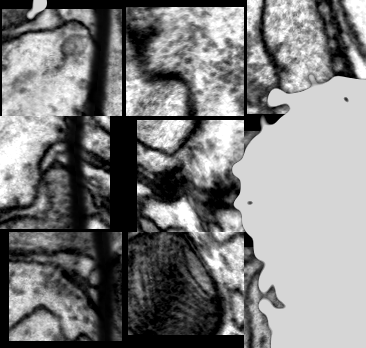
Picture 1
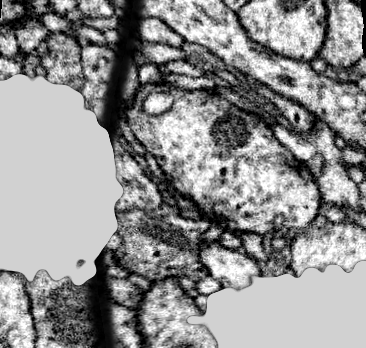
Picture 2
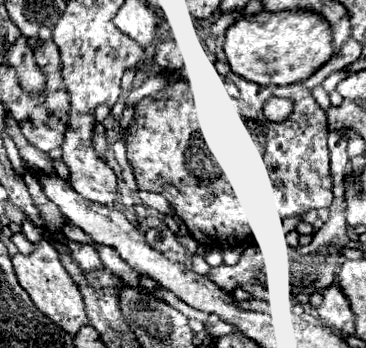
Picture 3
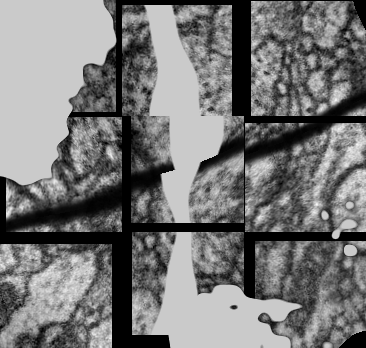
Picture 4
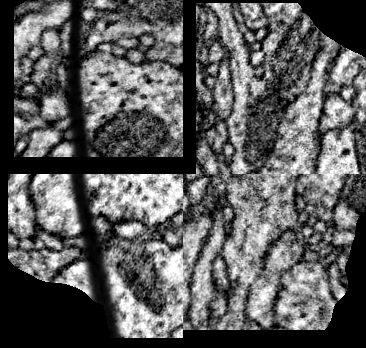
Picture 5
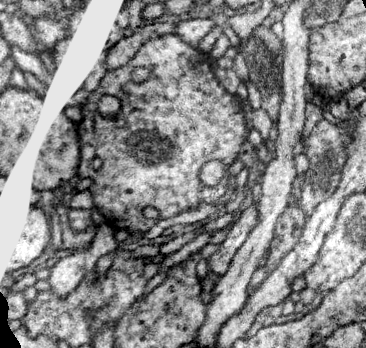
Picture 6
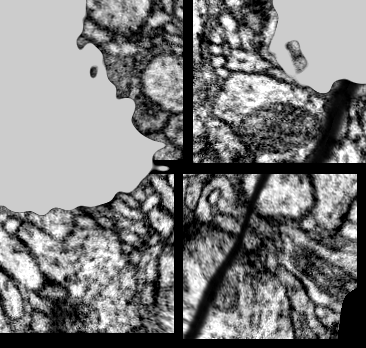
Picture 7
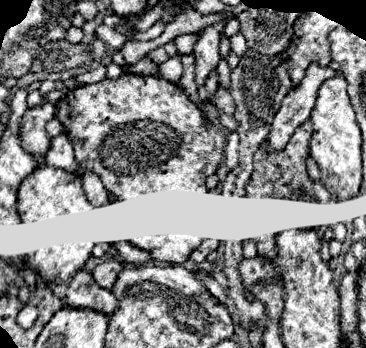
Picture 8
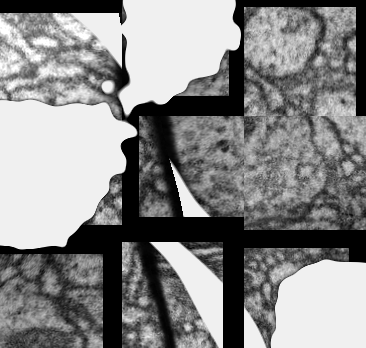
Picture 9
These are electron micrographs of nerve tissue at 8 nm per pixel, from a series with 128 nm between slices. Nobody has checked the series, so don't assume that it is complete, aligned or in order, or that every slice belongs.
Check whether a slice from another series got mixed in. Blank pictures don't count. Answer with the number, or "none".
1

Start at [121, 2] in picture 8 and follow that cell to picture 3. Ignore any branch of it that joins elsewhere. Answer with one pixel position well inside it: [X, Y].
[335, 311]

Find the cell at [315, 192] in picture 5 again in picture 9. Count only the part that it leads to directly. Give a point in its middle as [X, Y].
[28, 342]

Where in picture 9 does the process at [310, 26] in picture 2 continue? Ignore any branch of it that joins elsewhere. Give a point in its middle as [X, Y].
[282, 41]

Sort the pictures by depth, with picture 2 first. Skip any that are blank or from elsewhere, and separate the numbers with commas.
2, 4, 7, 9, 6, 3, 5, 8

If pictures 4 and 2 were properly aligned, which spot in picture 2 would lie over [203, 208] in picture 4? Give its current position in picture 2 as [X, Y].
[237, 176]

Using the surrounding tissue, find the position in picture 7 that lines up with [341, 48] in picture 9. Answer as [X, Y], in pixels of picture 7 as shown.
[330, 220]

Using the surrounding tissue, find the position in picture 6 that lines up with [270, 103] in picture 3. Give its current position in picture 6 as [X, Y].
[106, 129]

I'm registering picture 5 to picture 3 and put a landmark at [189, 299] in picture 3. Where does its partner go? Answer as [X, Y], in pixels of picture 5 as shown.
[247, 80]

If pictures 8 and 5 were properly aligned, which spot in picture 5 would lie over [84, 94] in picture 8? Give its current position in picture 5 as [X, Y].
[89, 77]

